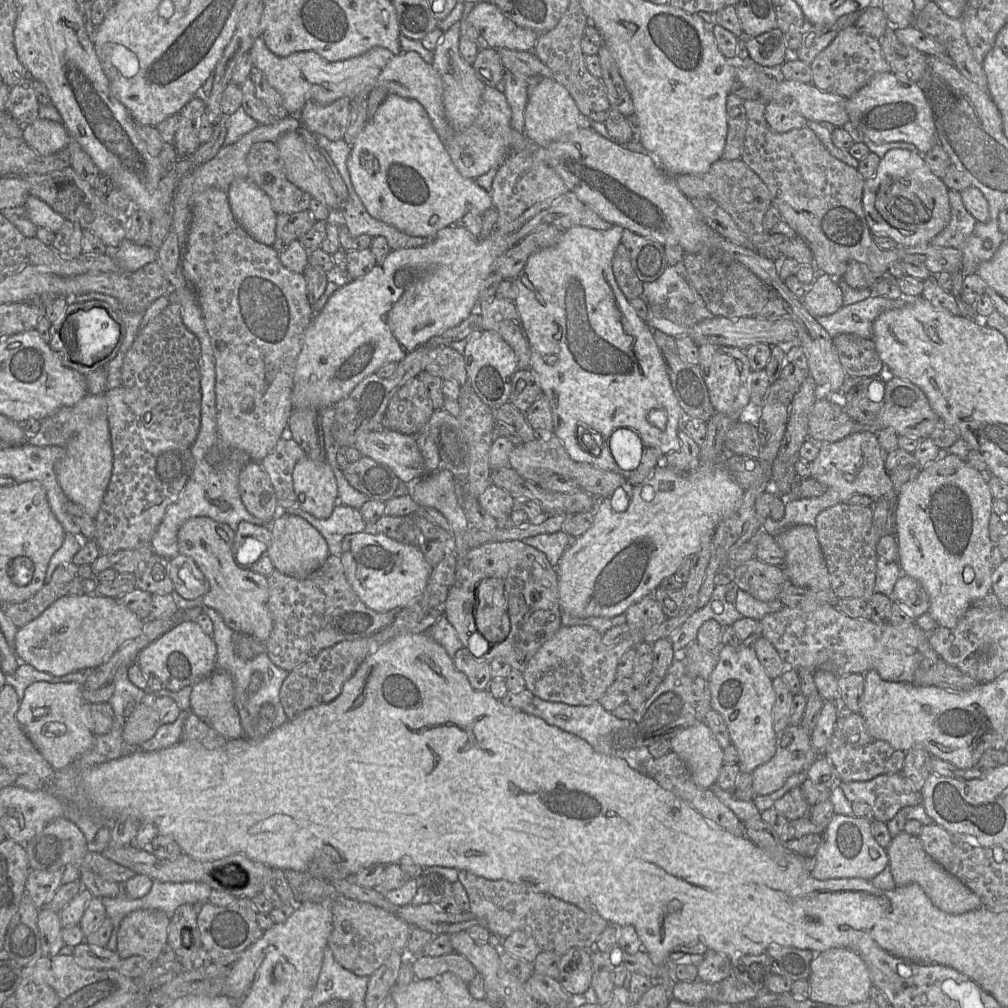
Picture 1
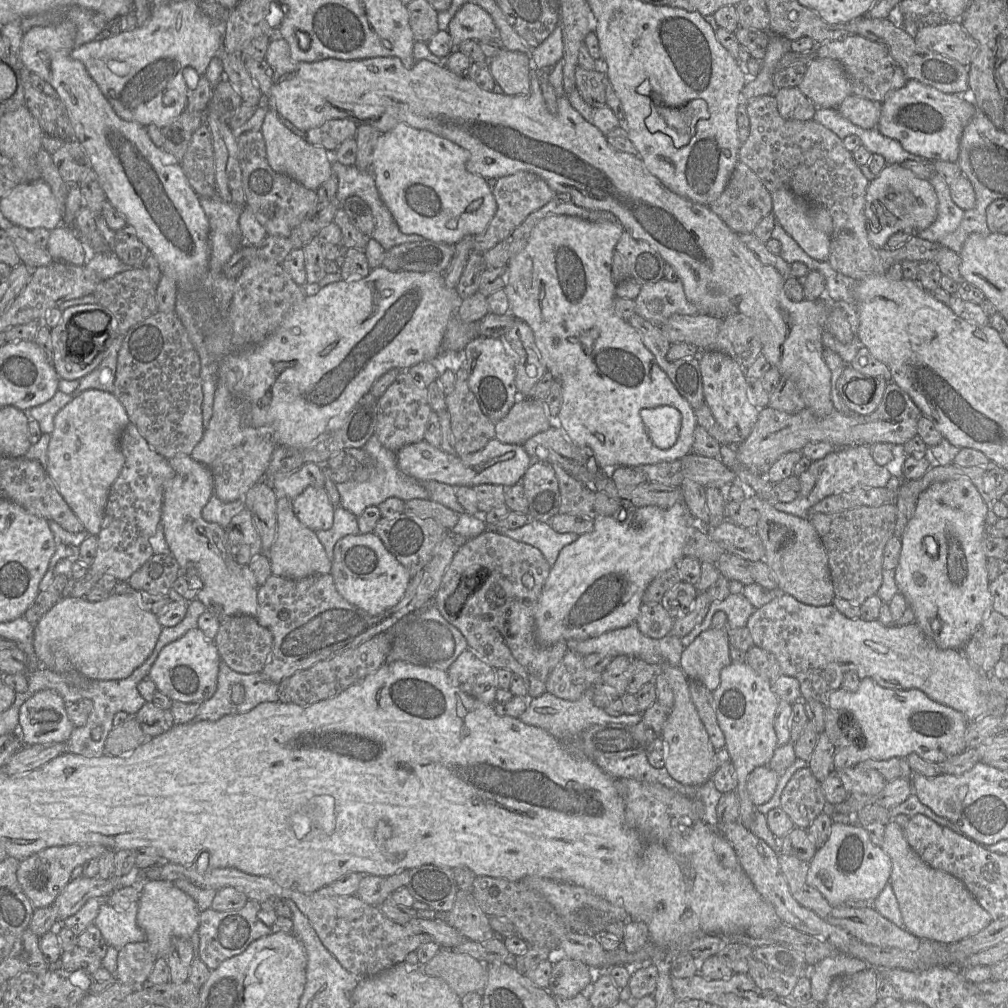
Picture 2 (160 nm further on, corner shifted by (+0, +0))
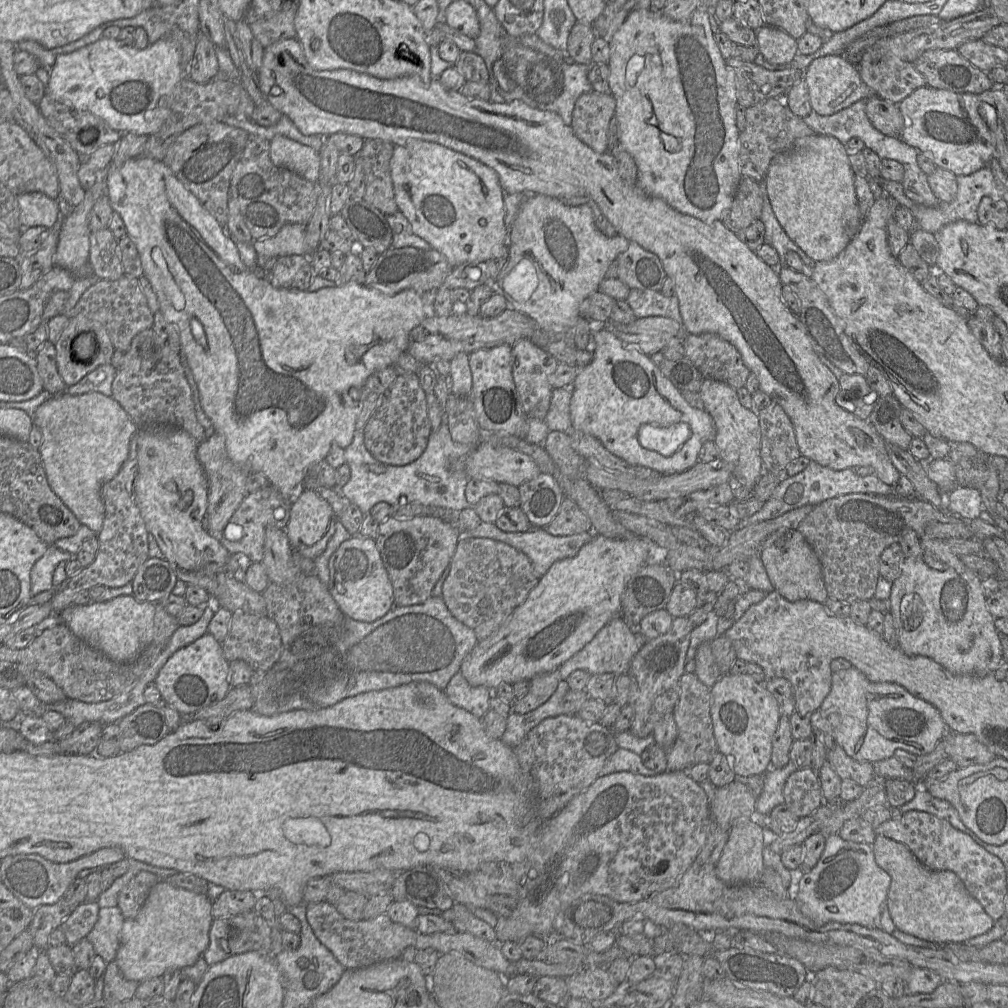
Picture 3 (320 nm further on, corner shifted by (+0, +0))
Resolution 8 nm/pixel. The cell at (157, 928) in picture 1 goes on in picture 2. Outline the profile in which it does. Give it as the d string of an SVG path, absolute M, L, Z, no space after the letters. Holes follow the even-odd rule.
M146 940L124 945L117 957L116 982L142 988L147 984L156 959Z

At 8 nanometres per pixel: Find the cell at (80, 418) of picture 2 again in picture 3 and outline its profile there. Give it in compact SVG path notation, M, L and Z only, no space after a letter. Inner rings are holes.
M66 390L36 409L33 425L42 433L38 450L49 486L82 525L98 534L105 516L102 486L116 476L128 458L130 440L138 426L112 396L99 392L70 395Z

